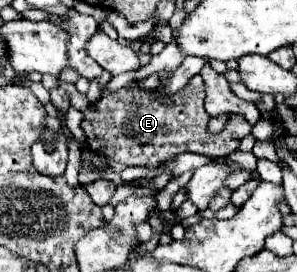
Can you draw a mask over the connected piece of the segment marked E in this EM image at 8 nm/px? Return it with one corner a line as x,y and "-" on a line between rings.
194,76
180,92
176,92
172,96
174,106
164,106
160,102
156,102
152,98
152,92
144,92
144,90
116,90
108,96
102,96
96,104
92,104
86,112
84,112
84,134
86,134
86,142
88,142
88,150
94,154
100,154
108,160
110,168
114,168
116,172
122,172
126,166
158,166
162,160
170,160
176,158
182,152
194,152
194,154
204,154
204,156
228,156
230,152
234,152
240,144
240,140
248,134
252,134
252,126
246,122
244,116
232,114
226,122
226,126
218,132
212,134
208,130
208,122
210,122
210,114
204,110
204,98
206,98
206,86
202,76

